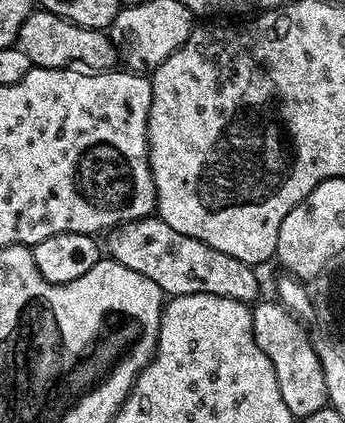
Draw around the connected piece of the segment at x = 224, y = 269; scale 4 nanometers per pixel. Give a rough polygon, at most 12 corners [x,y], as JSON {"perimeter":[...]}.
{"perimeter":[[156,215],[110,229],[112,260],[169,297],[258,300],[254,266]]}

